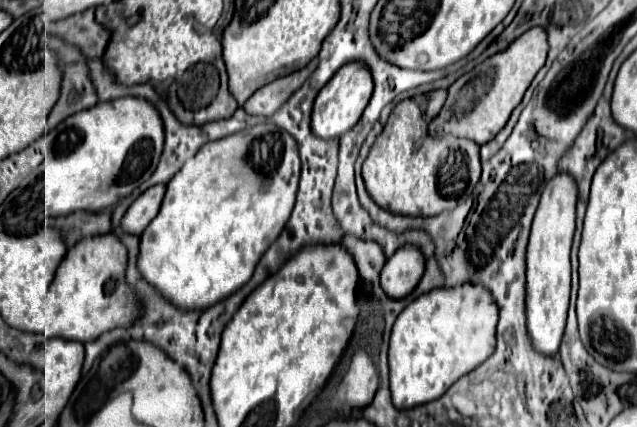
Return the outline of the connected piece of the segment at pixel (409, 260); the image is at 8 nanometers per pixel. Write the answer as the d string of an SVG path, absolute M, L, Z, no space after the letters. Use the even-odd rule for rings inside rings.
M414 245L400 247L384 265L380 283L388 297L404 299L420 283L424 275L426 259L422 251Z

